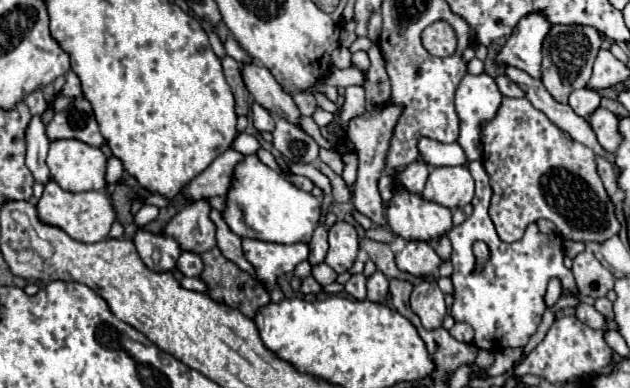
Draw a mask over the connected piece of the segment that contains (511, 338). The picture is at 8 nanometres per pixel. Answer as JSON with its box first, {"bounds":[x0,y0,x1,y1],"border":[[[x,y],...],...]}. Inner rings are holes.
{"bounds":[448,162,576,352],"border":[[[470,162],[468,164],[468,170],[472,174],[472,178],[476,180],[476,196],[472,200],[472,206],[474,206],[474,212],[472,216],[460,224],[460,226],[454,226],[450,232],[448,232],[448,238],[452,242],[452,266],[454,266],[454,272],[452,272],[452,284],[454,284],[454,304],[452,304],[452,316],[456,322],[466,322],[470,324],[474,330],[476,330],[476,336],[474,336],[474,344],[482,350],[488,350],[488,352],[498,352],[498,350],[504,350],[504,348],[524,348],[530,340],[530,336],[538,330],[540,322],[542,322],[542,314],[546,310],[546,302],[544,302],[544,296],[546,296],[546,286],[548,286],[548,280],[552,276],[558,276],[562,280],[562,286],[576,292],[576,286],[574,286],[574,276],[572,272],[564,266],[564,248],[562,248],[562,238],[558,238],[558,250],[546,250],[546,240],[540,236],[540,230],[536,224],[528,224],[524,236],[516,242],[504,242],[500,240],[496,228],[494,228],[494,222],[488,214],[490,210],[490,200],[492,200],[492,186],[490,186],[490,176],[488,172],[484,170],[484,164],[482,162]],[[474,240],[484,240],[490,248],[490,258],[488,262],[484,264],[482,270],[476,270],[476,256],[472,252],[472,242]]]}

